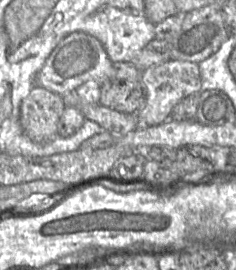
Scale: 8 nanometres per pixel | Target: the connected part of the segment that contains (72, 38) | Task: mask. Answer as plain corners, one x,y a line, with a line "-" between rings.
75,31
61,39
52,50
42,68
37,72
34,86
63,95
75,91
87,81
103,84
112,79
112,64
103,45
96,37
83,31

